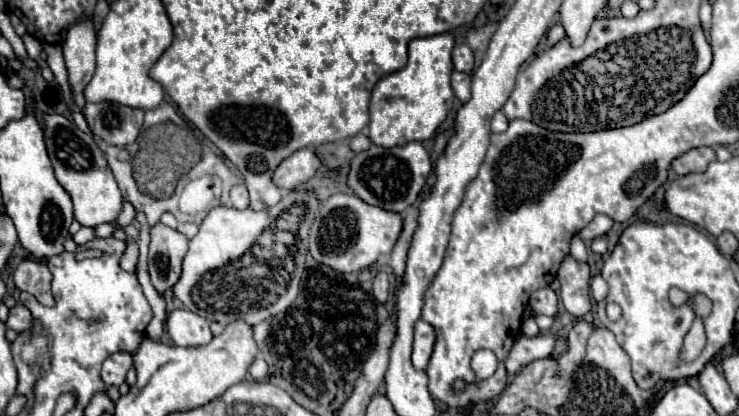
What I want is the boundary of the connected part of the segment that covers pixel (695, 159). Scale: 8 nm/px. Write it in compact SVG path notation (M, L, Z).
M698 147L698 149L692 149L684 155L680 155L674 163L672 163L672 169L684 177L684 175L690 175L690 173L704 173L708 163L716 161L716 153L712 147Z

